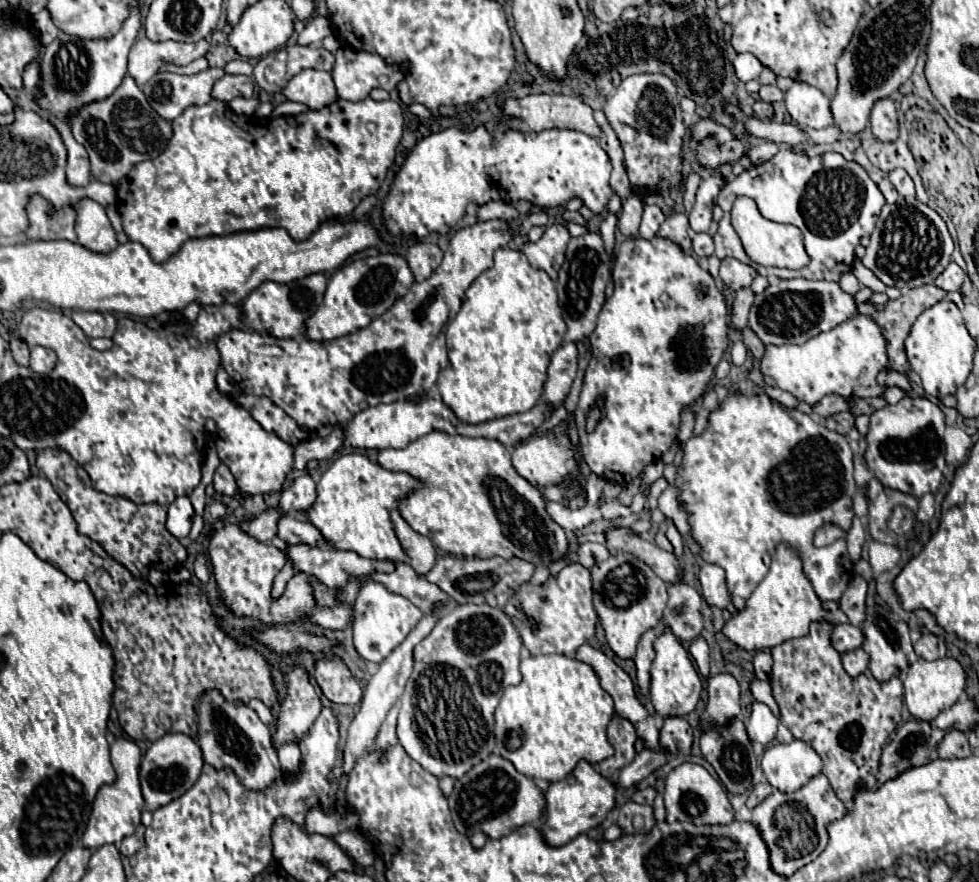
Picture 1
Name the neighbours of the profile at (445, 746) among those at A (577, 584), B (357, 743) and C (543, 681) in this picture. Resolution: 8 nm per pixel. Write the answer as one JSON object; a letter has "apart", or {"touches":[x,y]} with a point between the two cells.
{"A":{"touches":[514,626]},"B":{"touches":[413,660]},"C":{"touches":[497,706]}}

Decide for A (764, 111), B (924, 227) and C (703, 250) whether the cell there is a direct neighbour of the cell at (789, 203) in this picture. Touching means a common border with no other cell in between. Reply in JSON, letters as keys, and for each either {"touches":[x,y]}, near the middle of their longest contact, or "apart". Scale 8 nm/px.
{"A":"apart","B":{"touches":[876,219]},"C":{"touches":[713,244]}}

